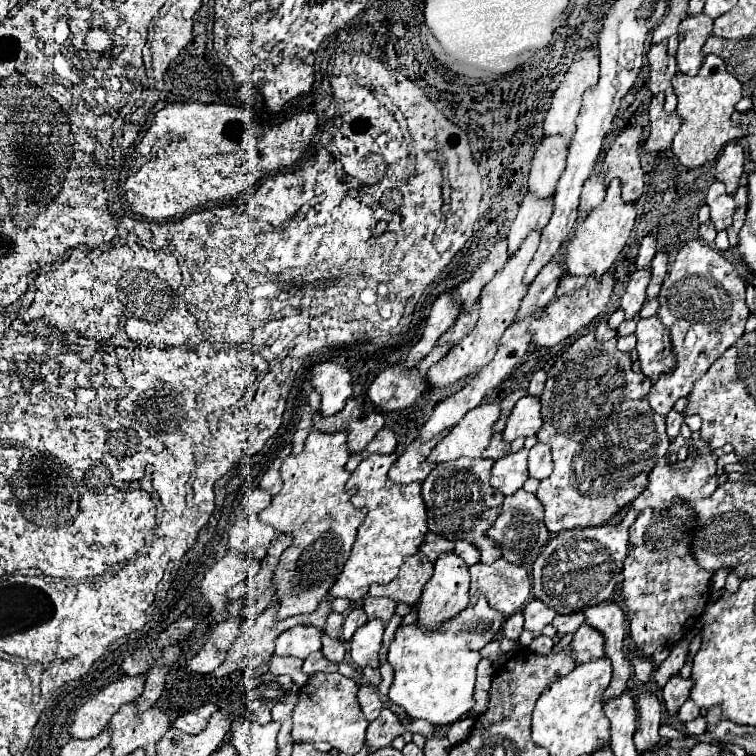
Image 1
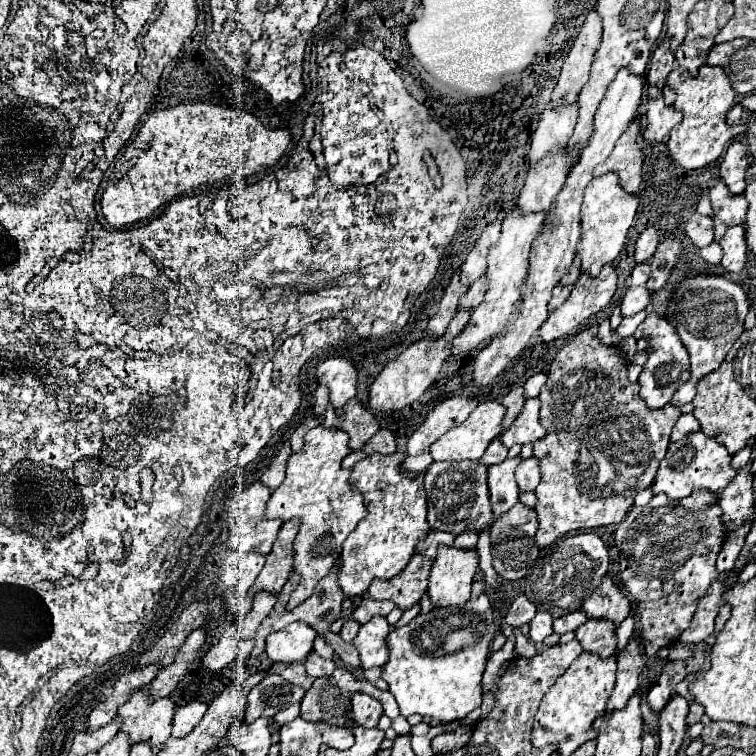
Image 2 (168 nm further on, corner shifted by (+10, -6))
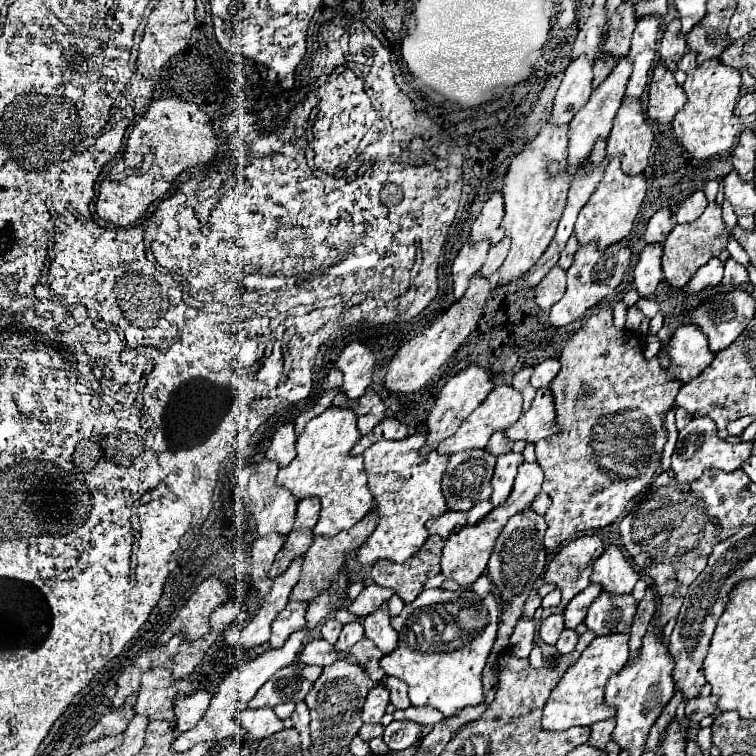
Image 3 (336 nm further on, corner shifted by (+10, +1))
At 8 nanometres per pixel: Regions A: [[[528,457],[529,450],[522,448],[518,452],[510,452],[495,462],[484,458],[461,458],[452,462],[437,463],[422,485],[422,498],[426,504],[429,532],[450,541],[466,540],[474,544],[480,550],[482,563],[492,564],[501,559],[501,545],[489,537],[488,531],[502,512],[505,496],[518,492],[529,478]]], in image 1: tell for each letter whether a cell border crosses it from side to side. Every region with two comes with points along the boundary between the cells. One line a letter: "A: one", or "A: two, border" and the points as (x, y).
A: two, border (494, 462), (490, 470), (489, 482), (505, 495)

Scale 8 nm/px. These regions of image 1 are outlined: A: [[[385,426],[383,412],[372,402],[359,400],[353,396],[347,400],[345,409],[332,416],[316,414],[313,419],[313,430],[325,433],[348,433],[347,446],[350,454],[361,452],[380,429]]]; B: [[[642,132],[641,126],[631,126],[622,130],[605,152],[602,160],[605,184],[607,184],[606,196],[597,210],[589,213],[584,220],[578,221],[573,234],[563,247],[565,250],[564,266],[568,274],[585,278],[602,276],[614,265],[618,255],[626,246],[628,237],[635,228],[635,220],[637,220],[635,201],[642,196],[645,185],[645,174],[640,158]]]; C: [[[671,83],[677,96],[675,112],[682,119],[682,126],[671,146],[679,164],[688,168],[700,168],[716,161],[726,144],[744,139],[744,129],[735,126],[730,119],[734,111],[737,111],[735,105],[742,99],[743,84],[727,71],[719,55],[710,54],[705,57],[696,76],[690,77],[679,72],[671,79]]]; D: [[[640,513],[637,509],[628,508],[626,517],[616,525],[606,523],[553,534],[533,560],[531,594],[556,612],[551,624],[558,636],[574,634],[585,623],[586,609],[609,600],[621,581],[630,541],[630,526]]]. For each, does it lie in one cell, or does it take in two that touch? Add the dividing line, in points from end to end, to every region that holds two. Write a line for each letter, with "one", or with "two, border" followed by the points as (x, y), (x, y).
A: one
B: two, border (608, 184), (616, 177), (620, 182), (621, 196), (625, 200), (634, 202)
C: one
D: two, border (584, 612), (570, 612), (556, 614)

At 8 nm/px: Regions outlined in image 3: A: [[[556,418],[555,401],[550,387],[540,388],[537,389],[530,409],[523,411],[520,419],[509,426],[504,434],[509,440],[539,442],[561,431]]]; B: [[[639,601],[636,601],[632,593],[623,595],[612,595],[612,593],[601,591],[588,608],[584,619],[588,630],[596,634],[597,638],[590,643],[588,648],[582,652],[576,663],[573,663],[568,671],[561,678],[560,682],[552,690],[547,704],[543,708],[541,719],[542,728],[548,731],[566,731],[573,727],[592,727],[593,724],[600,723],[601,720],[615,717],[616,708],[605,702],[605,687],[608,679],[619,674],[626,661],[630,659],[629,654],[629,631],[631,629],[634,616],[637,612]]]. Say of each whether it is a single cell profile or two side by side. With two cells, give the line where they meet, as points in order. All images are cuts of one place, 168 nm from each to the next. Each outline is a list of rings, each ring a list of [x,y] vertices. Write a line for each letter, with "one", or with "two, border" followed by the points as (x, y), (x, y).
A: one
B: two, border (628, 633), (616, 632), (597, 636)

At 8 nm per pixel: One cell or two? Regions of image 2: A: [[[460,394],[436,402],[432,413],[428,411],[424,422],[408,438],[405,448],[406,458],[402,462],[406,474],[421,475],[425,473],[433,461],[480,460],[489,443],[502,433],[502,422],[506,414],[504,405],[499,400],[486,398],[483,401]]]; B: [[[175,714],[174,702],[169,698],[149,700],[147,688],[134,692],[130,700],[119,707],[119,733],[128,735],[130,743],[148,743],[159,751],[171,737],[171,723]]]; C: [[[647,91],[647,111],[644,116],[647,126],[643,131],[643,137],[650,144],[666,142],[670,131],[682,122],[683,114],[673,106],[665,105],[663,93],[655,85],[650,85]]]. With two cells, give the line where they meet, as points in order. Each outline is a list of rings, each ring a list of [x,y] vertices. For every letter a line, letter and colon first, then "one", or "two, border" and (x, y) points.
A: two, border (480, 400), (462, 422), (450, 428), (429, 447), (428, 452), (433, 460)
B: one
C: one

